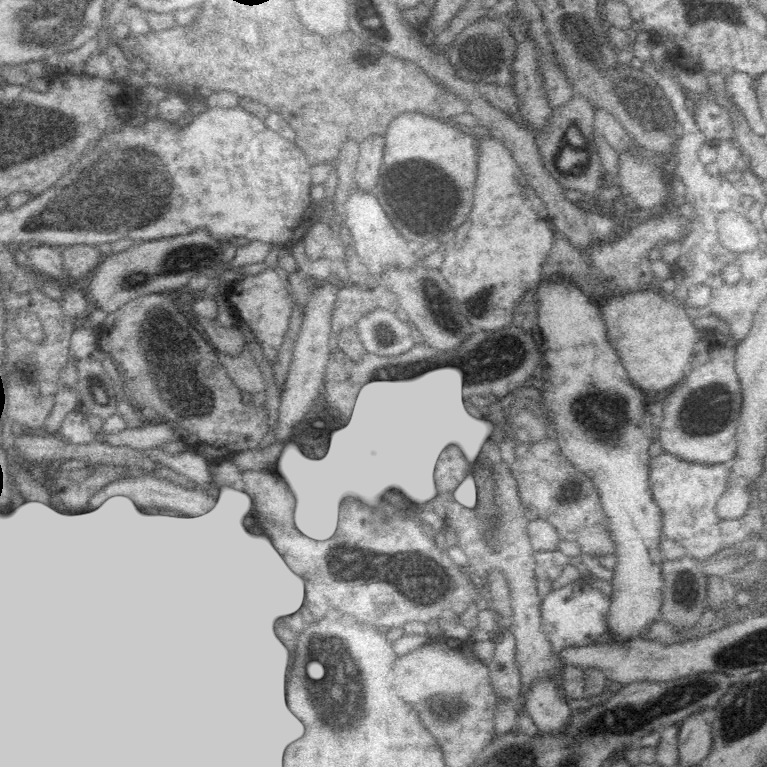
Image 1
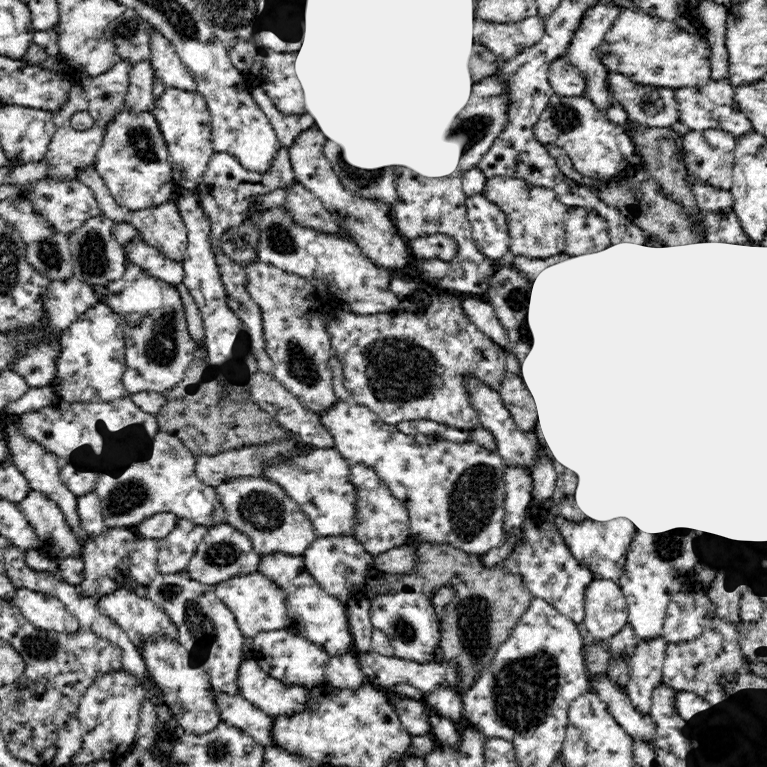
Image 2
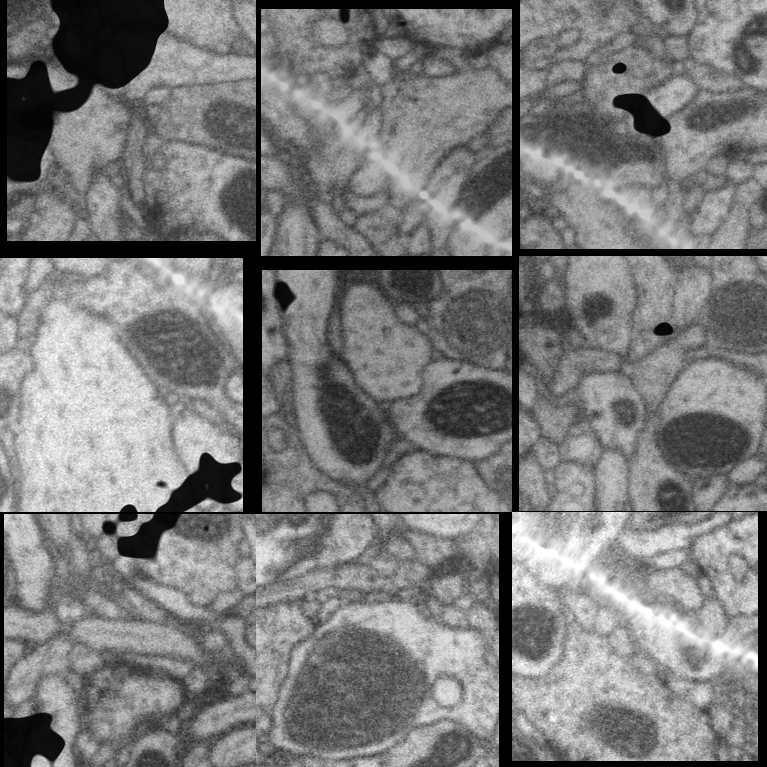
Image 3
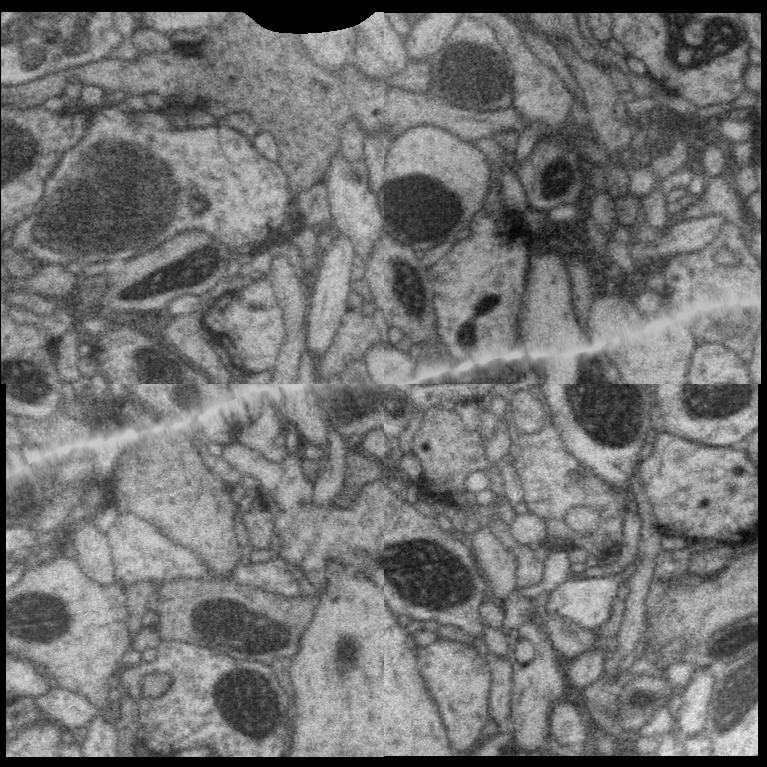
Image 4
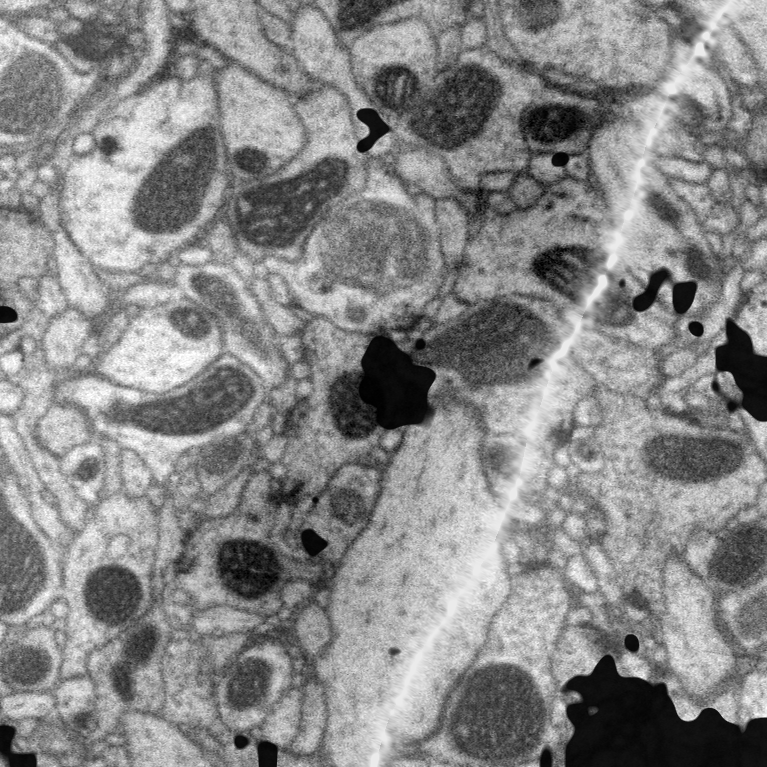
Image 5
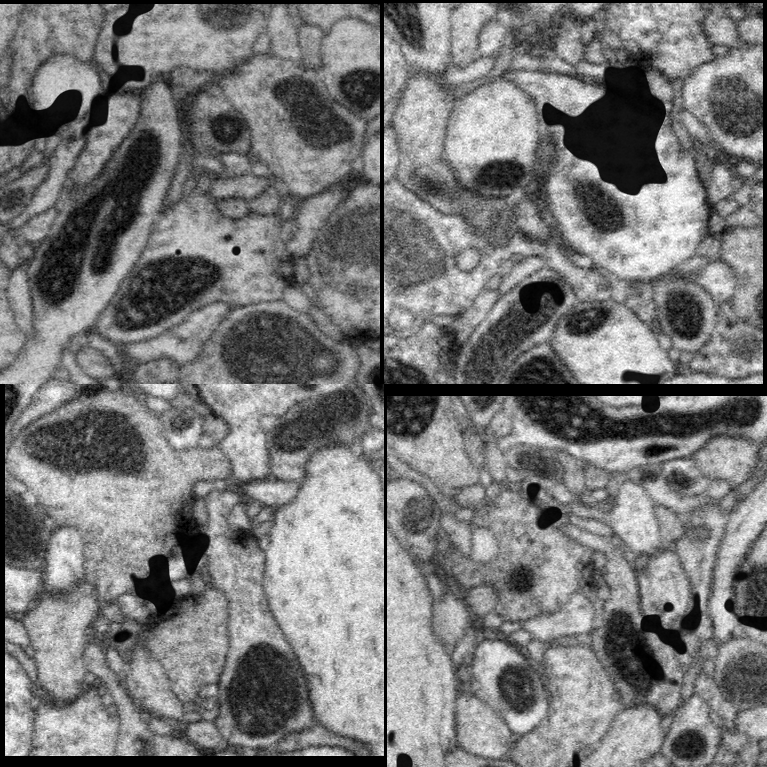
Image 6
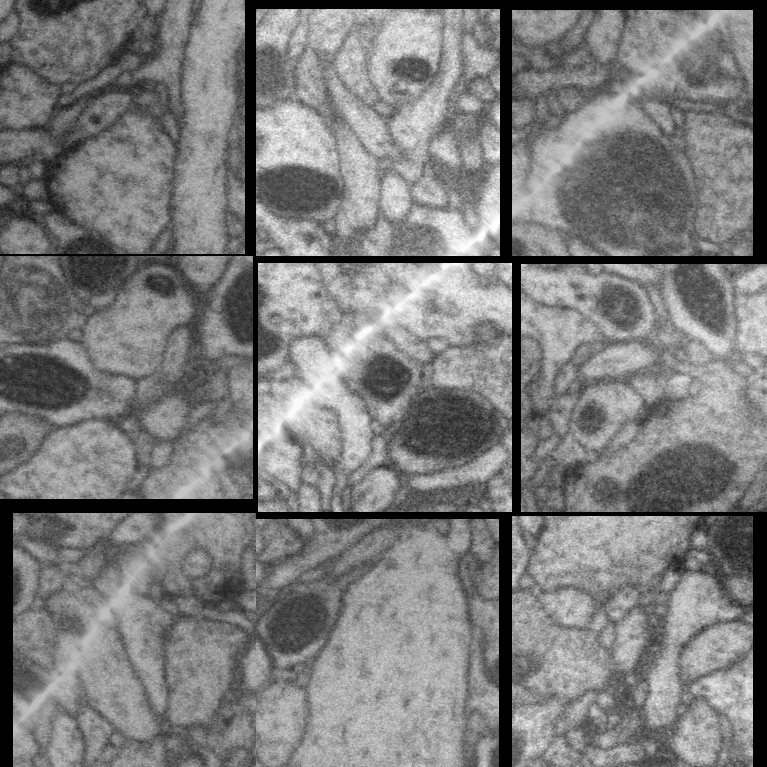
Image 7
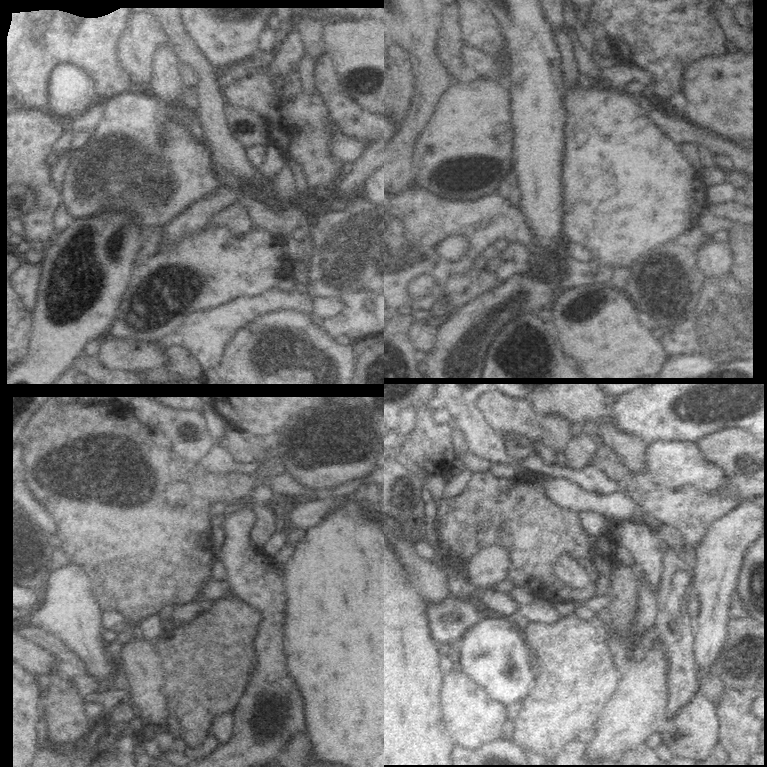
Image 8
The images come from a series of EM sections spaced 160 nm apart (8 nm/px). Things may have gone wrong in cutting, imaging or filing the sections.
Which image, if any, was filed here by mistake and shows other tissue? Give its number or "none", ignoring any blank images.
2

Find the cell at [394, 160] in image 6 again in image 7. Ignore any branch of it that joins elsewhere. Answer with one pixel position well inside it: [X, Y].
[396, 200]

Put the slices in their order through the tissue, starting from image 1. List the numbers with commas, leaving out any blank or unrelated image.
1, 4, 3, 7, 8, 6, 5

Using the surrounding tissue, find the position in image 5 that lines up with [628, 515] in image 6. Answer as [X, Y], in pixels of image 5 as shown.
[143, 498]

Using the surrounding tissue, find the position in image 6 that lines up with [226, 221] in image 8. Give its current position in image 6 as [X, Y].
[215, 218]

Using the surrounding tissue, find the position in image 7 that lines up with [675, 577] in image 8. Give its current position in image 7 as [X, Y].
[108, 576]

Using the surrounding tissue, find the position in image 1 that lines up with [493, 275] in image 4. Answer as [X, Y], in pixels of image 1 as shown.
[506, 261]

